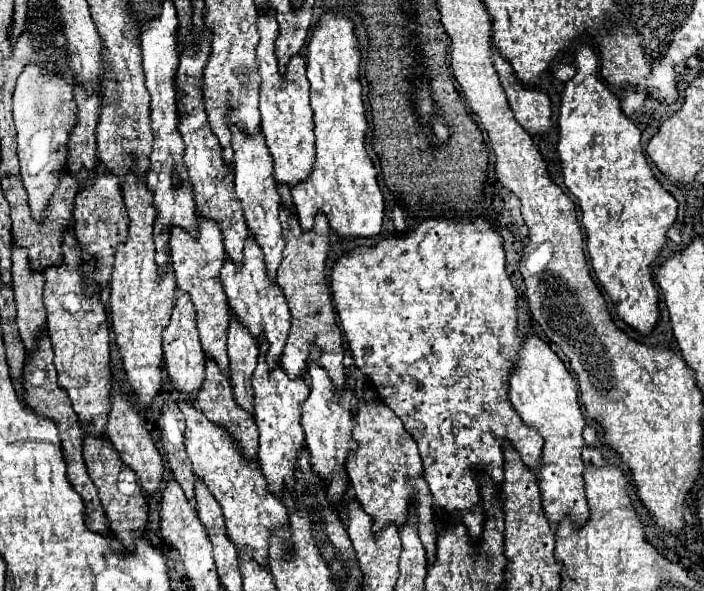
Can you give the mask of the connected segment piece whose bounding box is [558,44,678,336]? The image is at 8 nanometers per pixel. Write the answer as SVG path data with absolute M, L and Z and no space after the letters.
M586 44L580 46L576 50L574 62L576 62L576 76L564 88L560 116L558 116L558 128L560 128L558 154L564 172L564 182L580 204L592 270L598 282L608 292L618 318L624 320L630 328L638 330L642 336L648 336L654 330L660 316L652 266L654 260L660 256L662 248L666 246L668 228L676 222L678 202L654 178L646 162L646 156L642 152L640 130L632 124L632 120L624 116L620 108L620 100L608 90L604 82L600 82L598 58L594 50Z

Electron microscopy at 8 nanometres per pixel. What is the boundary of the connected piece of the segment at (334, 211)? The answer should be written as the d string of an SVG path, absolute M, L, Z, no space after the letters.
M328 12L320 18L308 44L306 68L310 80L310 104L314 110L316 162L312 176L292 190L302 232L310 232L316 214L324 214L330 228L346 240L376 238L382 230L384 198L376 182L376 168L364 148L368 122L358 80L360 50L354 22L350 18L336 12Z

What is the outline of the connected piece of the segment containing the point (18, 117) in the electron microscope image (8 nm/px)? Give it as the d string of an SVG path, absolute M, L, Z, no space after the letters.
M30 64L22 70L14 90L12 116L16 126L18 140L18 158L20 158L20 174L24 180L24 188L30 200L30 212L36 222L44 222L48 216L50 196L54 194L60 174L66 168L68 158L68 138L72 128L76 126L76 102L72 94L72 84L62 76L44 70L44 64Z

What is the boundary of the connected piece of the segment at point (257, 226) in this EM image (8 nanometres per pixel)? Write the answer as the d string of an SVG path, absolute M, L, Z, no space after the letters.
M232 126L234 138L232 138L232 148L234 148L234 190L236 196L242 204L246 226L250 234L254 236L256 244L264 252L266 260L266 272L272 282L276 282L276 270L282 262L282 250L284 250L284 238L282 238L282 226L278 220L280 214L280 194L276 190L276 182L272 178L272 156L268 154L268 146L262 138L258 136L246 136L240 130Z

